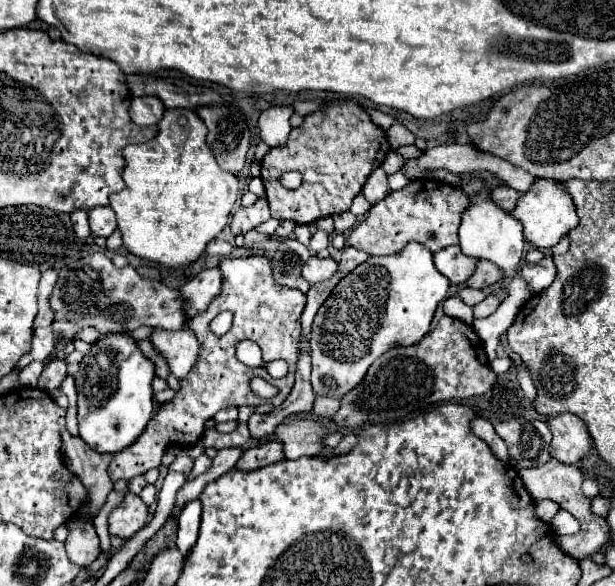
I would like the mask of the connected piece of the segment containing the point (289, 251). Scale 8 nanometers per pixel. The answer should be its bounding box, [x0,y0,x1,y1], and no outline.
[272,239,310,293]

